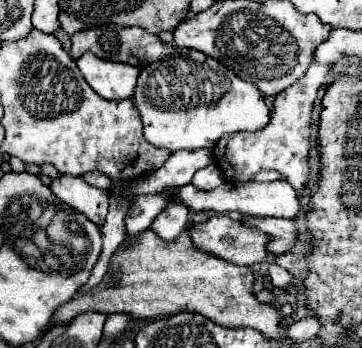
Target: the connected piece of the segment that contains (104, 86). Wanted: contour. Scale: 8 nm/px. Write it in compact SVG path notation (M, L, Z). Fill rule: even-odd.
M92 53L82 55L78 67L86 79L86 83L104 99L128 99L132 95L138 67L130 67L126 63L114 63L98 59Z

